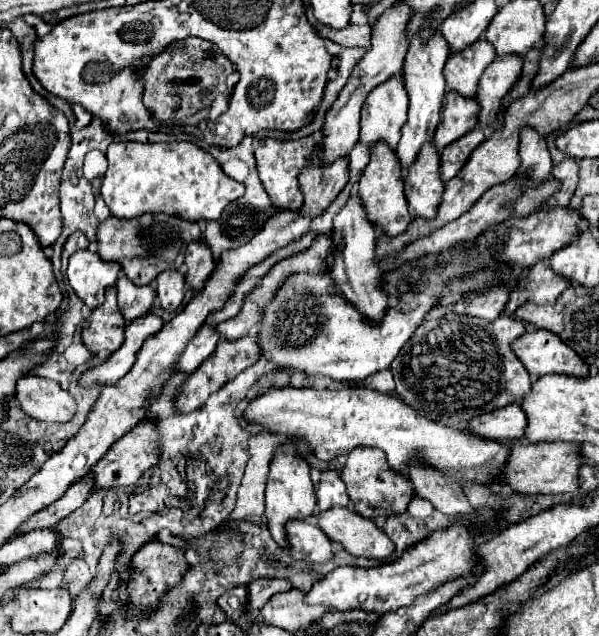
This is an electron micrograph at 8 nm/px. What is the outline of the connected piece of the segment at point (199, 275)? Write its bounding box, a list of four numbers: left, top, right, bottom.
[186,242,214,292]

